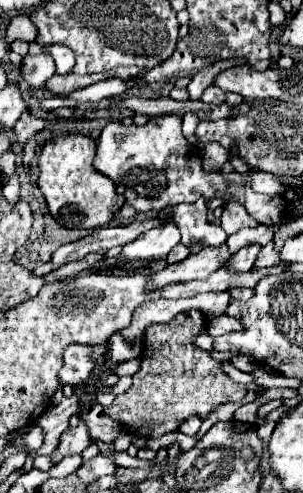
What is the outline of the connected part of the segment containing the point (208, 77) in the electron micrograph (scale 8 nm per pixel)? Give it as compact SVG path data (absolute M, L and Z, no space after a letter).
M244 59L216 61L216 63L214 63L214 65L210 65L208 69L202 69L202 71L198 71L198 73L192 77L190 85L188 85L190 99L200 99L200 95L206 91L206 87L208 87L210 83L214 83L214 79L216 79L216 75L218 75L220 71L224 71L224 69L230 69L230 67L236 67L236 65L246 65L246 61L244 61Z

